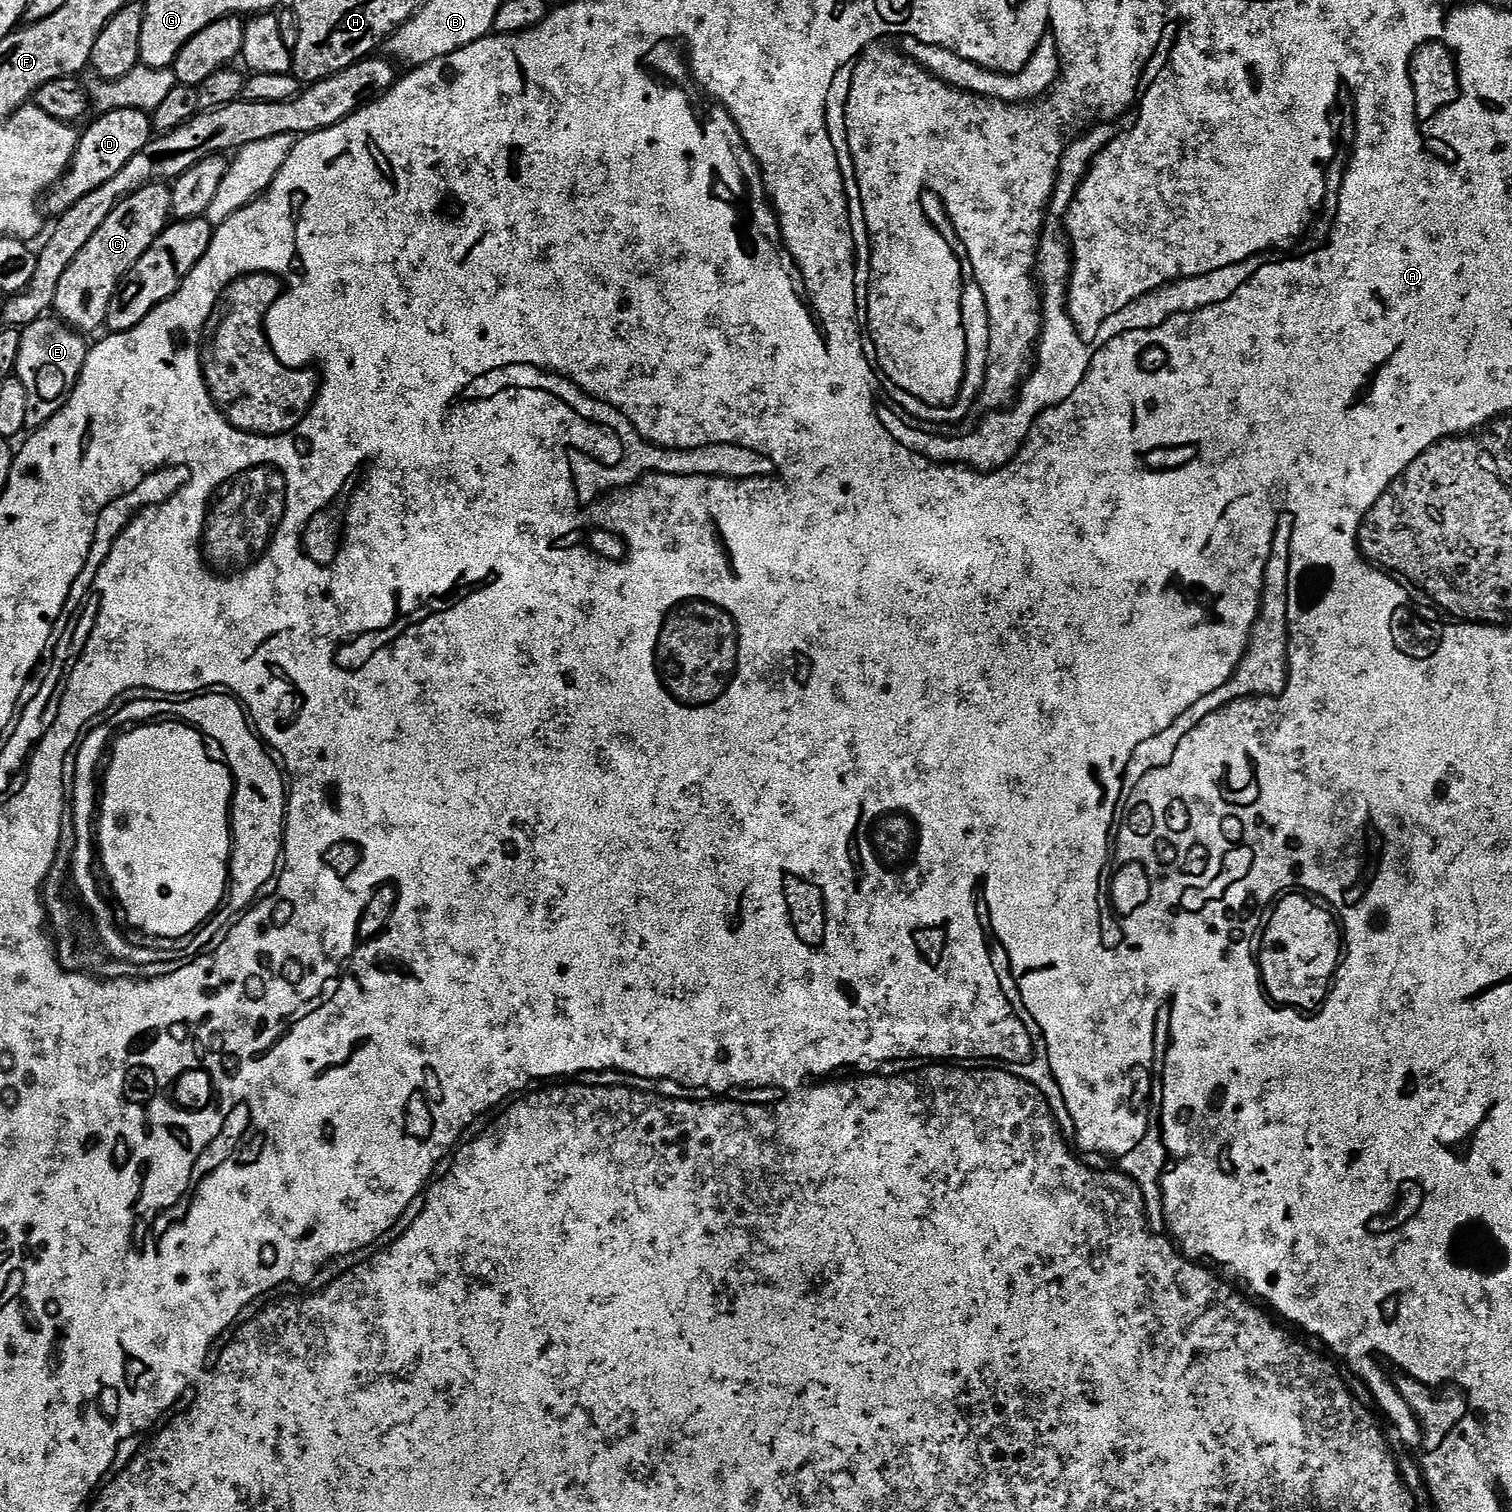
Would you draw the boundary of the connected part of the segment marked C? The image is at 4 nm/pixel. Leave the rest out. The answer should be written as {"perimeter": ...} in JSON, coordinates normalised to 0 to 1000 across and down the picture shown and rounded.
{"perimeter":[[[108,120],[97,122],[79,132],[75,139],[73,139],[70,147],[62,152],[62,157],[60,157],[60,160],[52,165],[46,176],[44,176],[44,180],[36,192],[34,204],[36,208],[54,221],[59,221],[63,217],[68,218],[73,197],[79,185],[87,178],[91,171],[94,171],[94,168],[97,168],[97,165],[99,165],[104,155],[111,150],[113,143],[114,125]]]}

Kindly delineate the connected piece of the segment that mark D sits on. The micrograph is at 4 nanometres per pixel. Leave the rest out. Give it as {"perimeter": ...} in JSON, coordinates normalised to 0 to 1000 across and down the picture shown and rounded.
{"perimeter":[[[77,71],[74,74],[64,76],[64,79],[53,87],[53,93],[49,97],[50,104],[45,106],[45,111],[40,116],[39,120],[35,124],[32,124],[28,130],[28,135],[31,142],[39,144],[49,134],[57,131],[60,126],[65,126],[73,118],[75,118],[94,99],[98,96],[98,93],[102,89],[101,77],[95,71]]]}

